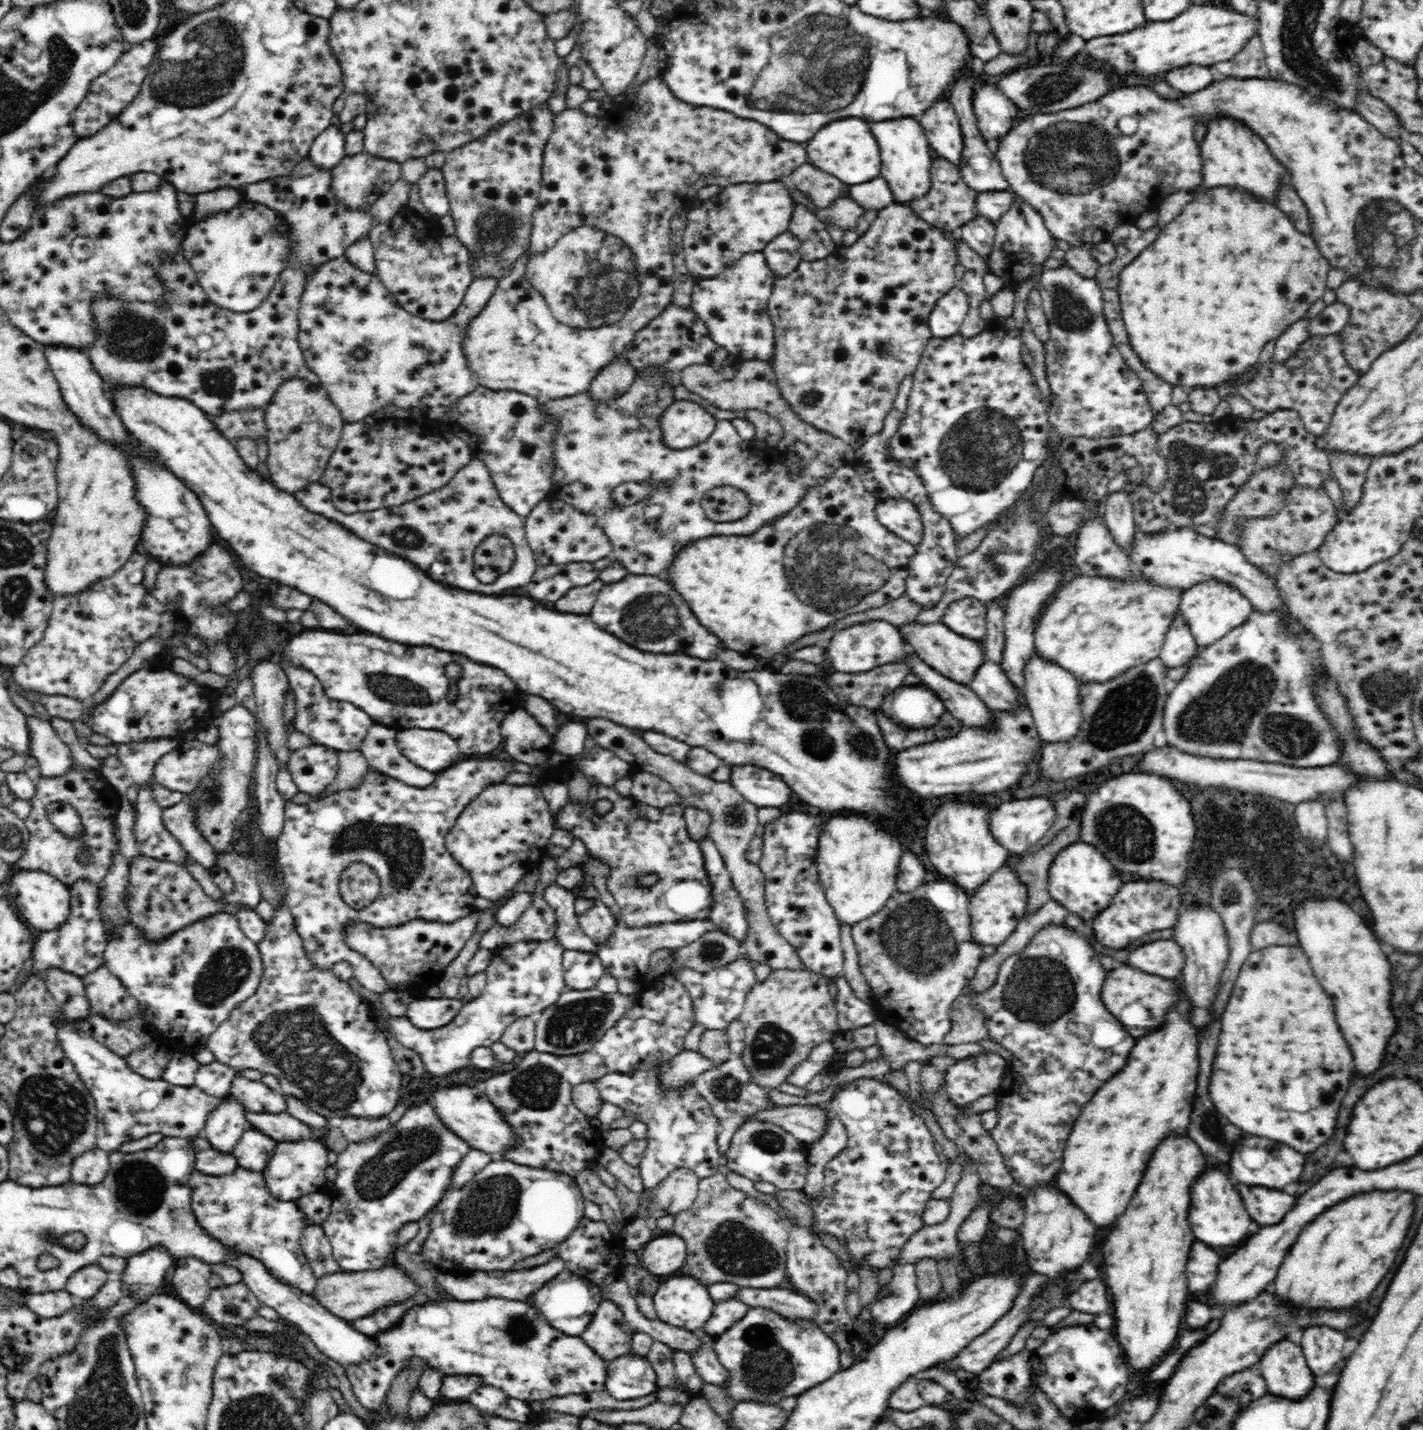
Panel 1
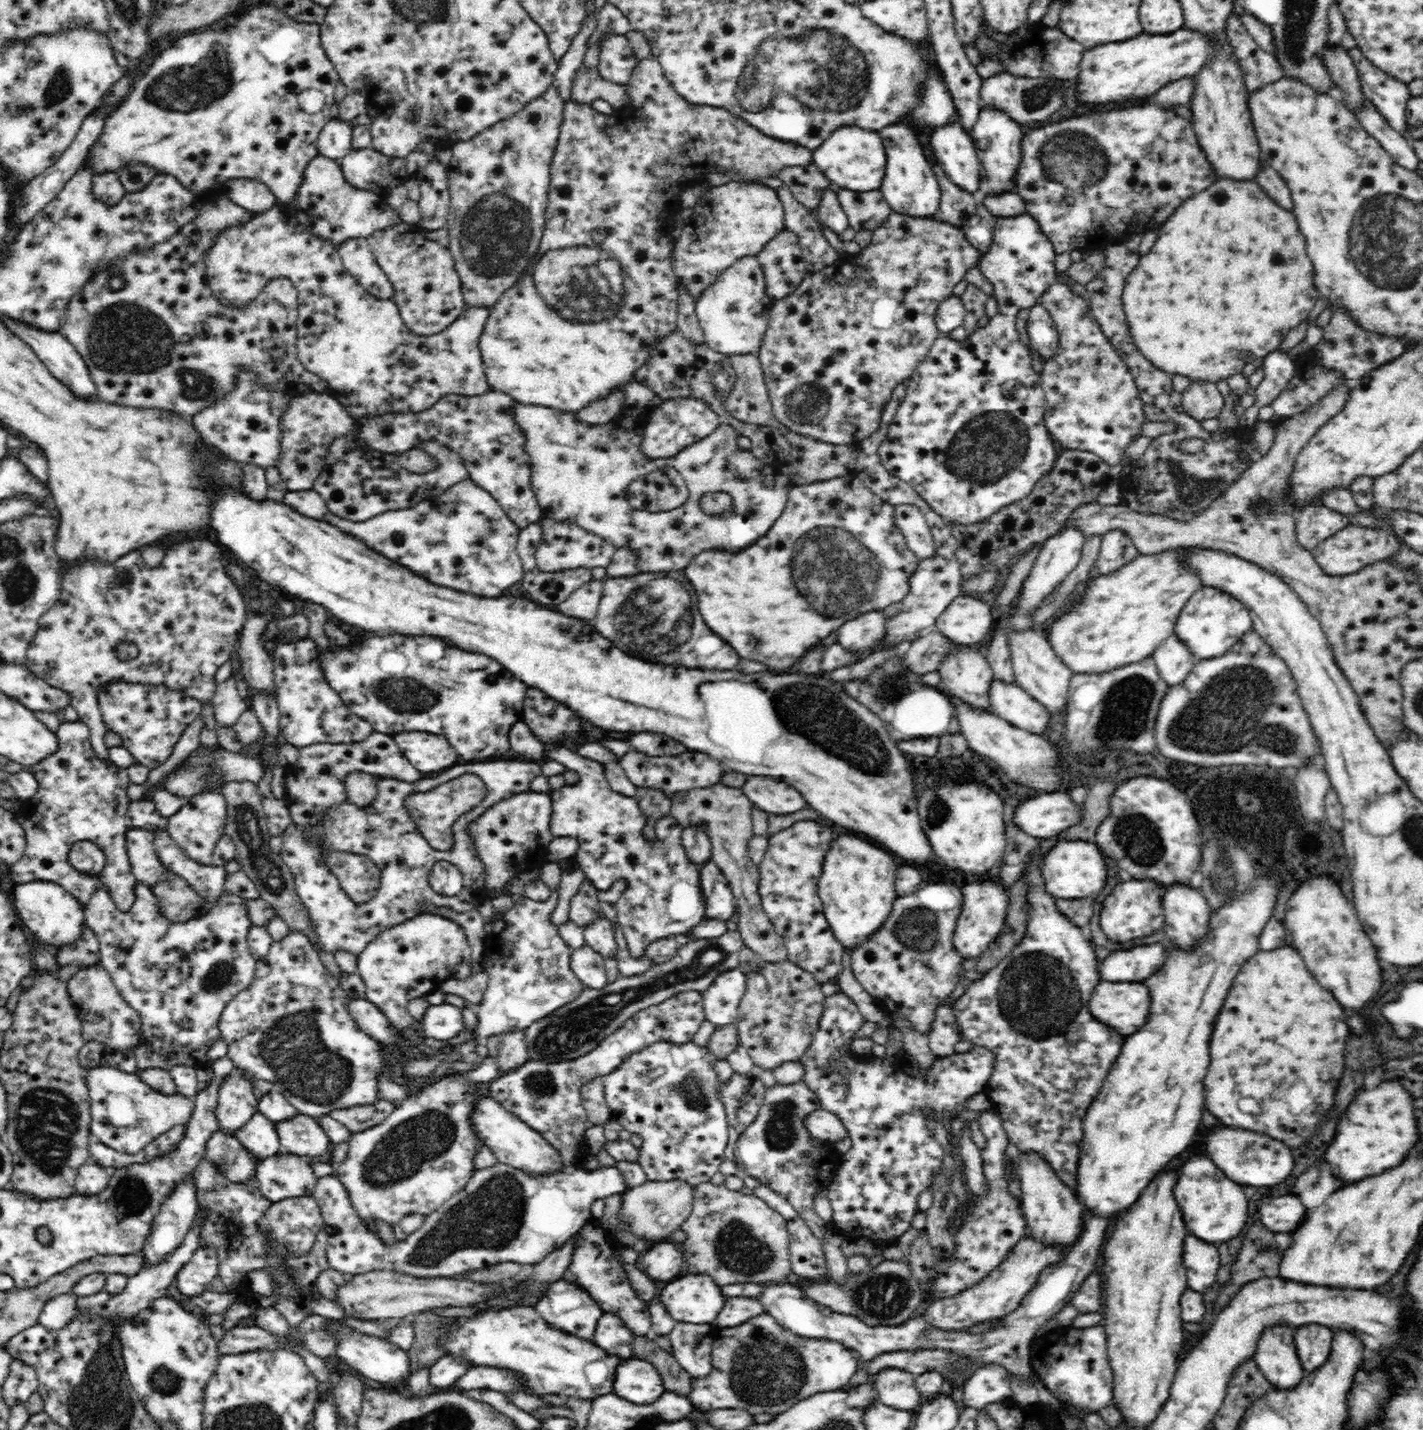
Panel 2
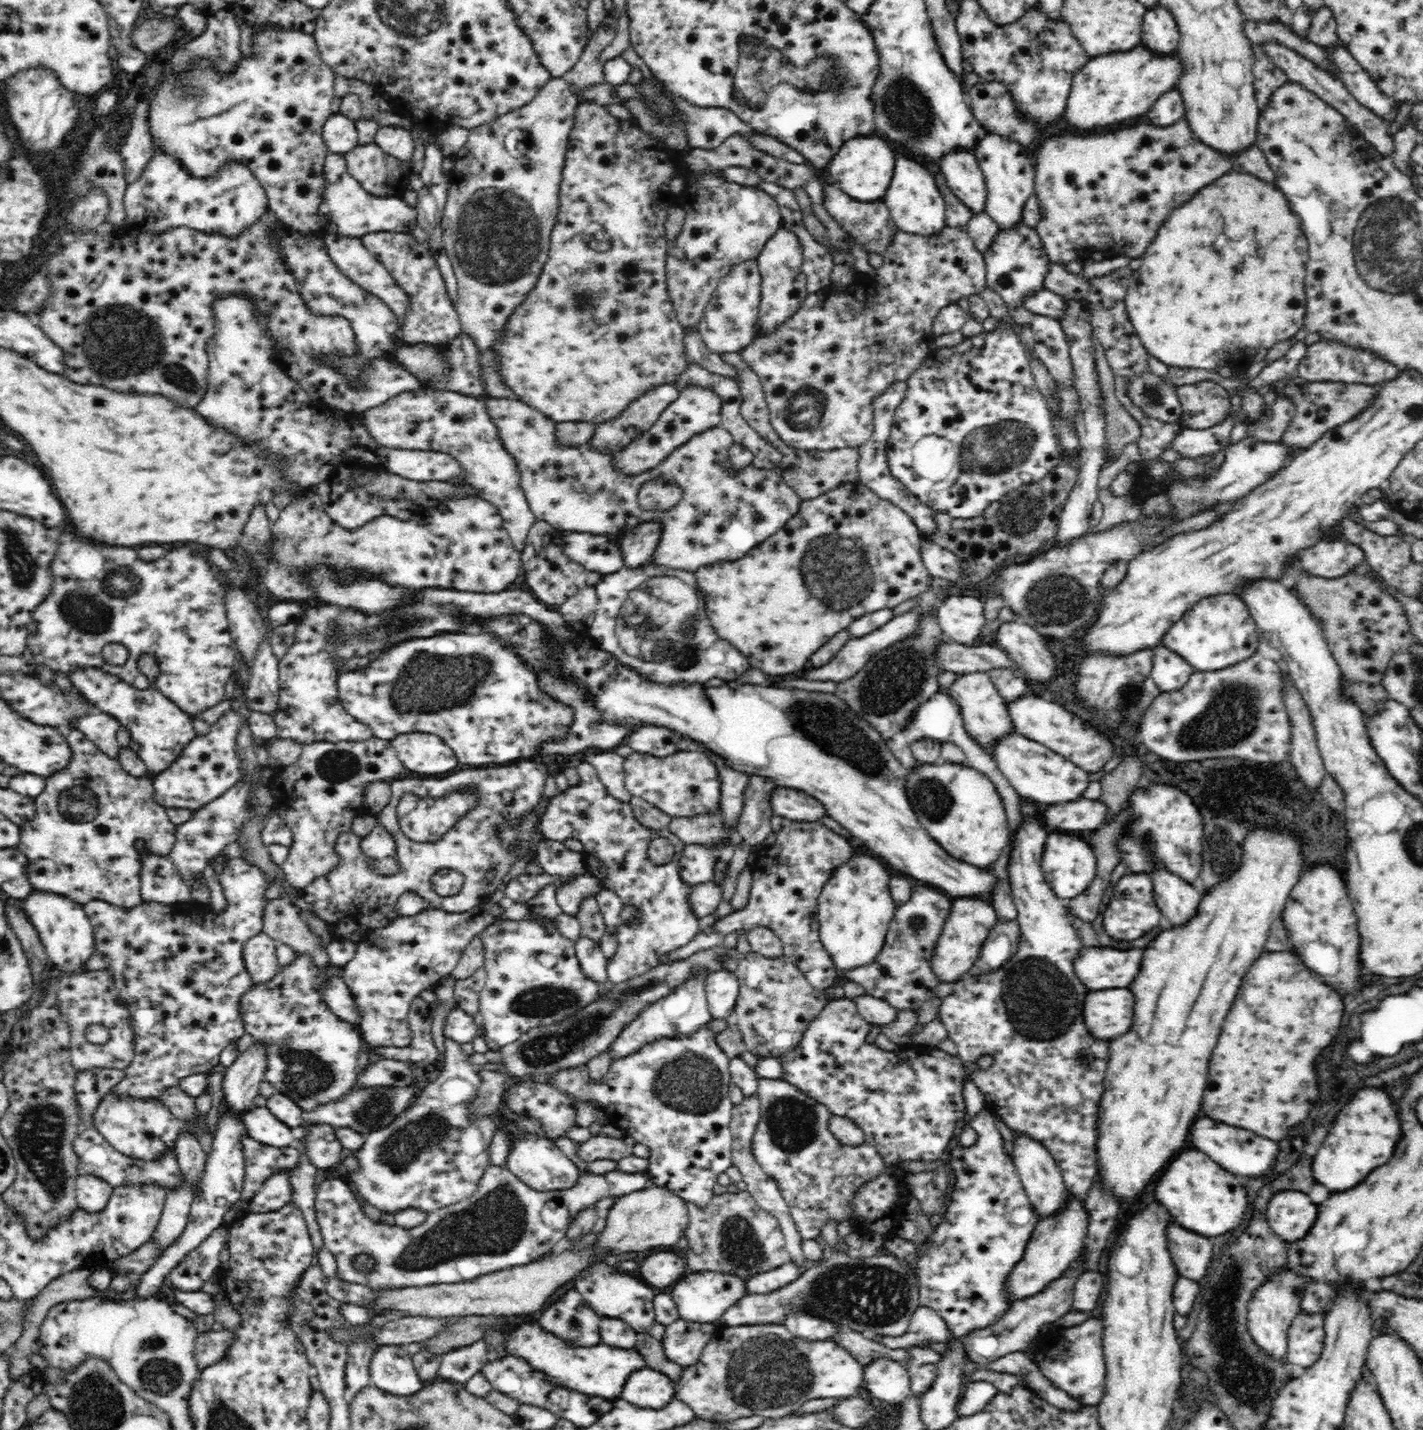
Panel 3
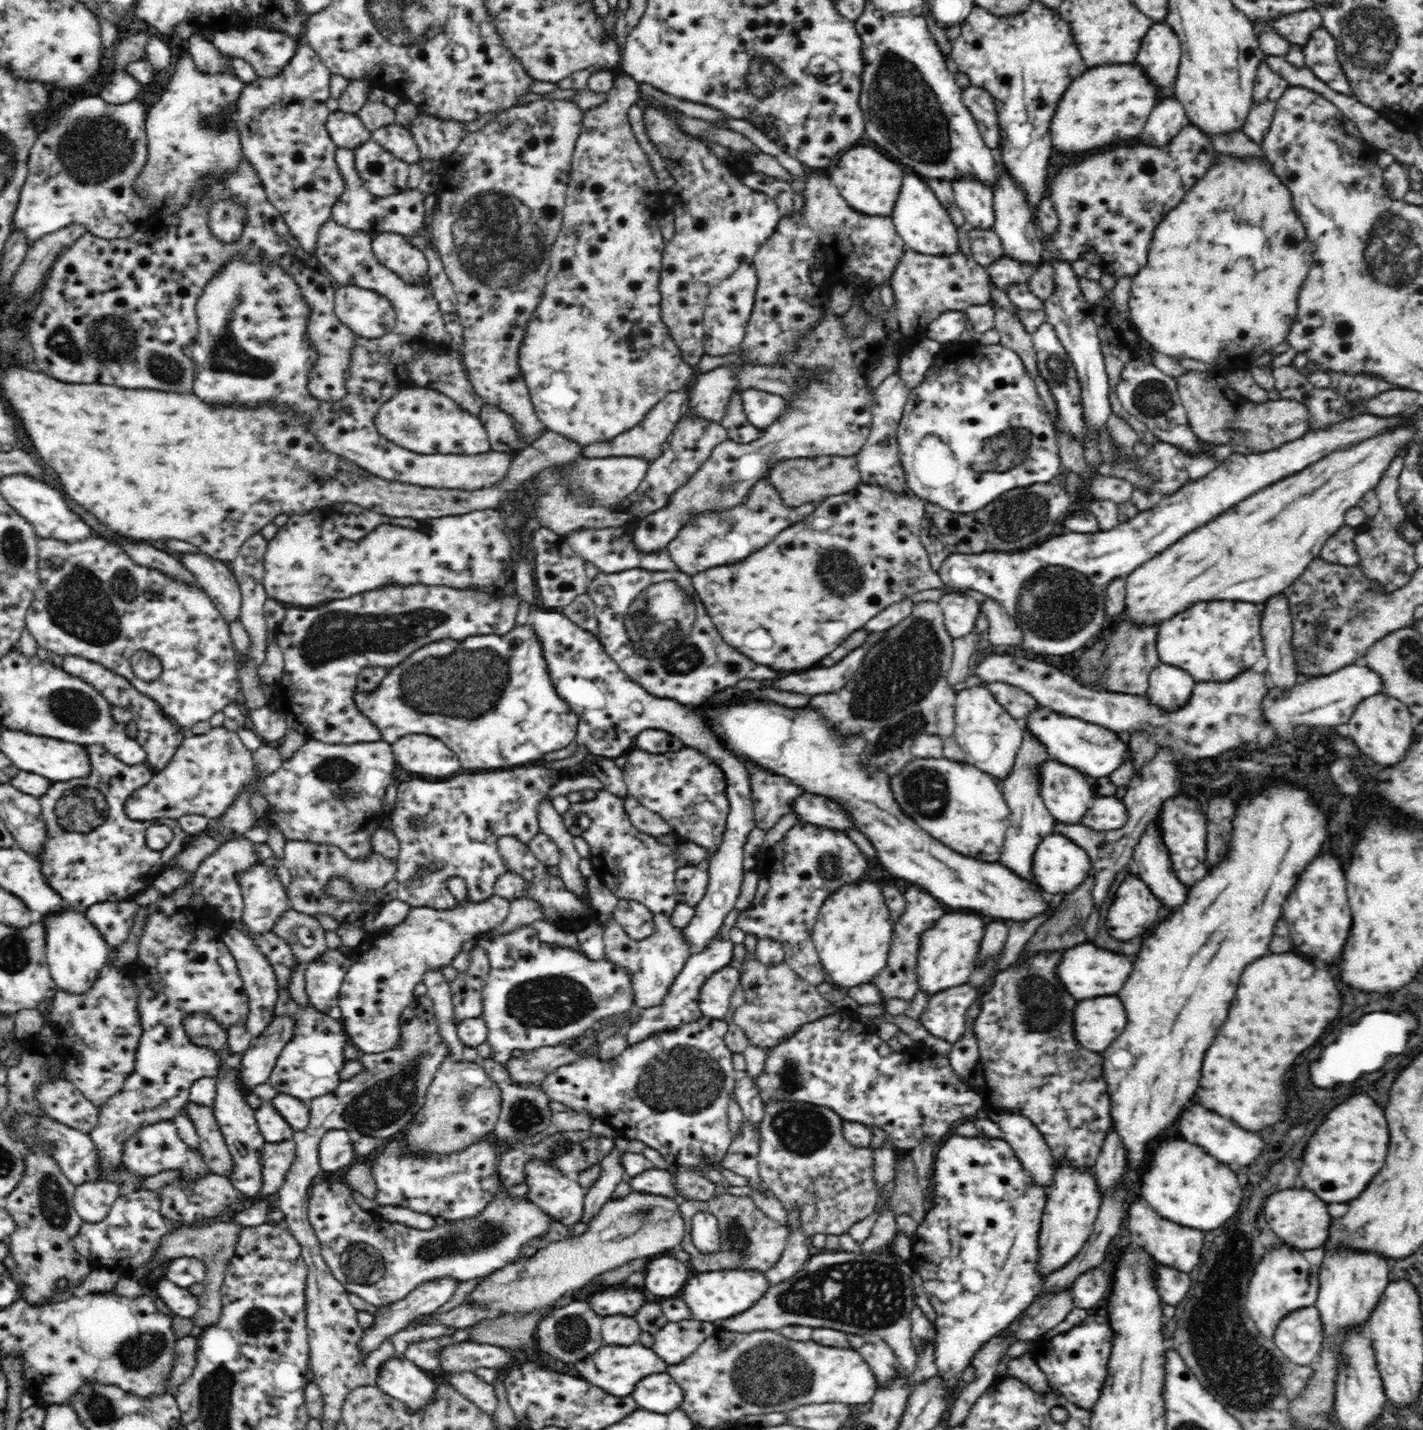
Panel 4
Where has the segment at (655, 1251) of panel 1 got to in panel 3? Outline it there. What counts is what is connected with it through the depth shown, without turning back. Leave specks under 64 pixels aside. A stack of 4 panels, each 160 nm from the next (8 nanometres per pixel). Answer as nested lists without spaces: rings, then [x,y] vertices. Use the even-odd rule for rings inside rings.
[[[674,1252],[648,1256],[638,1268],[637,1277],[658,1292],[669,1291],[687,1274],[686,1262]]]

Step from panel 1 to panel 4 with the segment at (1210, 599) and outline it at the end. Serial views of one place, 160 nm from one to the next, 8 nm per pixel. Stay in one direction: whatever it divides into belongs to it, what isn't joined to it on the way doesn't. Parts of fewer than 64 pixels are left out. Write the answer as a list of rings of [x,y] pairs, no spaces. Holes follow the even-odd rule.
[[[1218,599],[1197,604],[1158,628],[1156,654],[1160,663],[1180,667],[1196,683],[1206,683],[1229,681],[1242,670],[1264,661],[1261,612],[1256,609],[1256,603]]]

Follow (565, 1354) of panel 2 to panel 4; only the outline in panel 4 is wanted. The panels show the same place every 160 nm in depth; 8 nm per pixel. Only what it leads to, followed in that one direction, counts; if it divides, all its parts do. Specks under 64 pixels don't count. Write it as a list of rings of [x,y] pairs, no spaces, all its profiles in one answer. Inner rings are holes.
[[[640,1342],[630,1346],[603,1344],[598,1352],[594,1352],[585,1359],[576,1363],[576,1370],[580,1372],[583,1380],[612,1394],[614,1397],[631,1396],[634,1388],[641,1378],[649,1374],[666,1373],[669,1364],[666,1364],[650,1347]]]

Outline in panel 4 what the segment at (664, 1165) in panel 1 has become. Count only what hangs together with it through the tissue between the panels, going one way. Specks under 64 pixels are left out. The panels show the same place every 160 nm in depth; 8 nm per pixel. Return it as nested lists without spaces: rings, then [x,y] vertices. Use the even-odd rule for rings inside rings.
[[[702,1017],[696,1022],[688,1022],[686,1025],[681,1025],[678,1029],[674,1030],[662,1030],[662,1033],[652,1034],[648,1038],[640,1042],[634,1042],[634,1045],[628,1045],[619,1056],[614,1059],[602,1060],[597,1054],[590,1054],[580,1059],[570,1062],[564,1066],[558,1066],[554,1069],[554,1072],[548,1074],[544,1080],[540,1083],[541,1089],[548,1095],[548,1098],[552,1101],[556,1101],[568,1109],[576,1112],[584,1112],[592,1118],[596,1118],[603,1123],[612,1126],[620,1133],[620,1139],[625,1141],[626,1139],[641,1140],[645,1143],[645,1146],[650,1146],[658,1150],[659,1154],[665,1160],[670,1162],[676,1162],[680,1166],[690,1166],[694,1164],[692,1170],[698,1170],[699,1168],[708,1168],[708,1166],[714,1166],[718,1164],[722,1158],[725,1158],[726,1152],[728,1152],[729,1146],[732,1144],[732,1133],[728,1128],[728,1103],[733,1097],[733,1089],[735,1088],[735,1081],[738,1077],[738,1073],[734,1069],[732,1064],[733,1053],[728,1049],[725,1043],[726,1033],[729,1029],[729,1023],[724,1019],[714,1020],[708,1017]],[[674,1168],[675,1190],[680,1198],[695,1201],[709,1201],[714,1197],[714,1183],[702,1177],[698,1171],[688,1172],[686,1168]],[[696,1213],[691,1220],[690,1233],[693,1246],[704,1256],[722,1250],[717,1218],[710,1213]]]

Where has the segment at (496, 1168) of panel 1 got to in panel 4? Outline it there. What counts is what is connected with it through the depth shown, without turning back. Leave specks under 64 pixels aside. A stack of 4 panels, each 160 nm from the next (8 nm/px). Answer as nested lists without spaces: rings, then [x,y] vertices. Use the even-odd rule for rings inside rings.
[[[650,1169],[642,1174],[631,1177],[630,1184],[634,1191],[644,1194],[664,1195],[664,1197],[673,1198],[680,1202],[689,1200],[689,1198],[680,1198],[675,1190],[674,1178],[666,1169]],[[324,1181],[314,1185],[310,1192],[308,1221],[321,1242],[322,1259],[348,1294],[356,1294],[368,1304],[377,1307],[403,1300],[427,1281],[452,1278],[462,1283],[474,1278],[488,1277],[514,1261],[530,1238],[546,1236],[548,1222],[552,1222],[550,1214],[544,1213],[536,1203],[524,1202],[520,1197],[510,1197],[503,1184],[502,1192],[480,1214],[463,1219],[435,1217],[435,1226],[428,1230],[390,1223],[379,1217],[368,1226],[368,1213],[369,1211],[364,1212],[362,1207],[357,1206],[352,1188],[348,1188],[348,1185]]]

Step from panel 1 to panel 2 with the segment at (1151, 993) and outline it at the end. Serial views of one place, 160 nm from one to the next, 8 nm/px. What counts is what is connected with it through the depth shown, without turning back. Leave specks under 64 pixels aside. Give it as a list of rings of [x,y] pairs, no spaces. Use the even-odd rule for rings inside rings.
[[[1100,982],[1094,989],[1089,1000],[1089,1010],[1094,1010],[1102,1022],[1110,1022],[1118,1034],[1134,1034],[1140,1026],[1148,1020],[1148,990],[1142,984],[1128,984],[1128,982]]]

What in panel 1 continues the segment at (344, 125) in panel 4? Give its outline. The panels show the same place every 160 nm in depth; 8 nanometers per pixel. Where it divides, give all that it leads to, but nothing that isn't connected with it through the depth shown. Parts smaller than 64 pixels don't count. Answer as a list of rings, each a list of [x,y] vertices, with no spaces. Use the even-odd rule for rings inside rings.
[[[332,124],[314,139],[308,157],[319,168],[333,169],[346,155],[345,134]]]

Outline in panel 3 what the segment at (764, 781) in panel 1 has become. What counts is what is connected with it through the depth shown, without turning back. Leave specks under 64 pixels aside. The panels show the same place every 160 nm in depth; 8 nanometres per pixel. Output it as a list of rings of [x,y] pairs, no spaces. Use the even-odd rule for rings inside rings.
[[[778,787],[771,794],[771,806],[774,815],[783,817],[789,821],[816,822],[827,814],[826,807],[801,790]]]

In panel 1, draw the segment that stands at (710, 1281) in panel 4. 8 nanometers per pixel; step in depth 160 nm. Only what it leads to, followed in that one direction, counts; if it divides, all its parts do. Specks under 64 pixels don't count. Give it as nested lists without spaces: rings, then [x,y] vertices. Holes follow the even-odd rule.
[[[690,1276],[662,1280],[653,1303],[658,1320],[692,1333],[705,1327],[715,1305],[708,1286]]]

